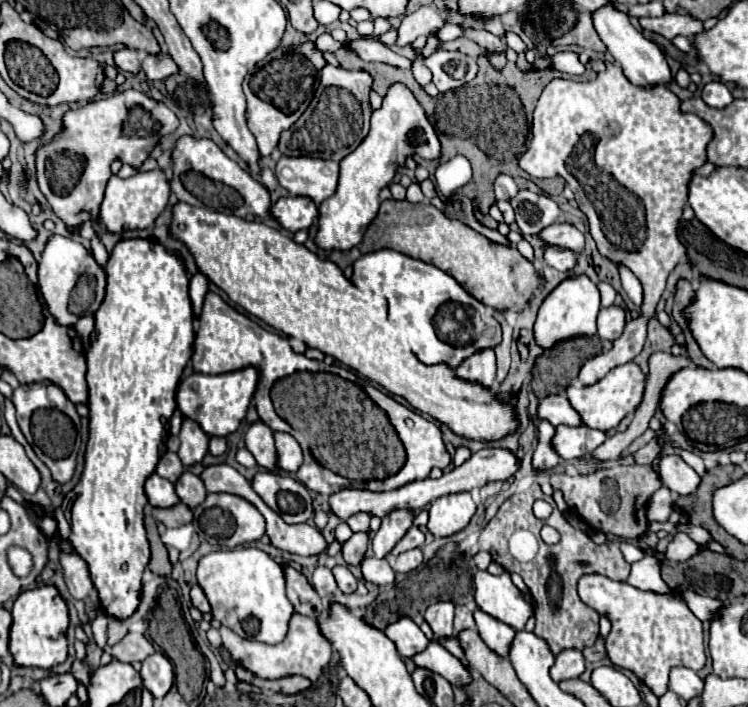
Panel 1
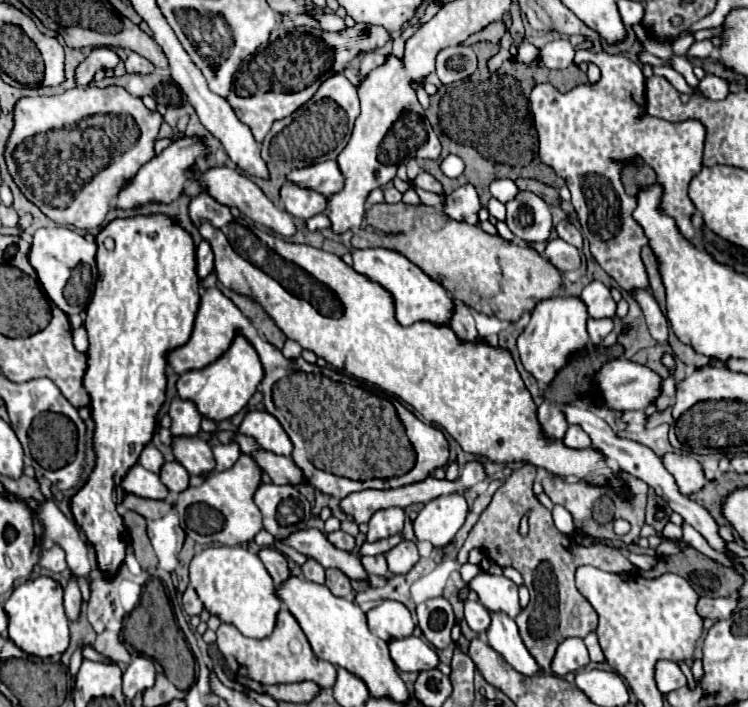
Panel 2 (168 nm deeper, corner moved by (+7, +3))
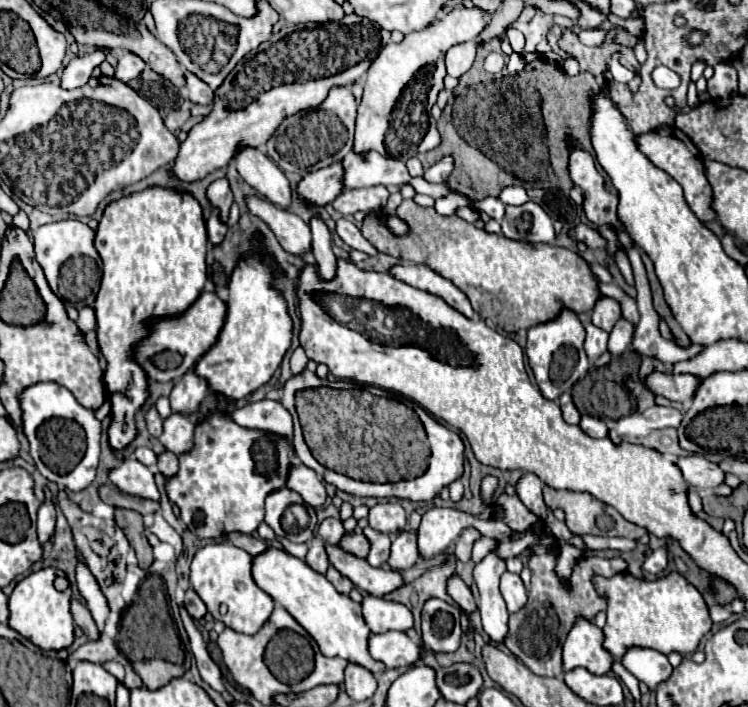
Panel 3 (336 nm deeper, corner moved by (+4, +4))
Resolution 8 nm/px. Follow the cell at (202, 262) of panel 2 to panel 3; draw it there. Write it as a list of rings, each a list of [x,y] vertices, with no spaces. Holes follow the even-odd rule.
[[[213,209],[211,217],[207,219],[207,233],[209,233],[209,241],[211,241],[213,245],[217,245],[217,243],[223,241],[225,233],[227,233],[227,223],[223,223],[223,221],[219,219],[219,209]]]

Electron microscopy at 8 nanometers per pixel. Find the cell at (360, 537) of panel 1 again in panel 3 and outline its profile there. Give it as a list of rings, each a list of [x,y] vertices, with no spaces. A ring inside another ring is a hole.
[[[327,517],[327,519],[323,519],[323,521],[321,521],[321,525],[319,525],[319,531],[317,531],[317,533],[325,539],[325,543],[327,543],[327,545],[337,545],[337,541],[343,537],[345,529],[343,529],[343,525],[341,525],[341,521],[339,521],[339,519]]]

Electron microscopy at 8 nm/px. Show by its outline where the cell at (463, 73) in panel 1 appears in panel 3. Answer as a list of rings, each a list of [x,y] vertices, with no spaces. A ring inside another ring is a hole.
[[[473,41],[453,45],[453,47],[447,51],[447,57],[445,57],[447,73],[453,75],[453,77],[461,77],[463,73],[467,73],[467,71],[471,69],[471,65],[473,65],[475,49],[477,49],[477,45],[475,45]]]

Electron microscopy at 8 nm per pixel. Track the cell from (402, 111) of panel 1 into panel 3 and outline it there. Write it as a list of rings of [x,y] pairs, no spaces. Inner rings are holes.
[[[453,9],[437,19],[431,27],[405,35],[401,43],[389,43],[371,63],[365,77],[363,101],[357,111],[355,151],[379,151],[381,155],[405,157],[431,151],[439,145],[439,133],[431,121],[431,107],[443,87],[445,53],[451,45],[475,41],[485,29],[485,13],[481,9]]]

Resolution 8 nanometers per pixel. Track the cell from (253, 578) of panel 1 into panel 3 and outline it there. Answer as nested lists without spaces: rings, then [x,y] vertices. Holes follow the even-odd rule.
[[[227,541],[205,545],[195,553],[191,561],[191,587],[203,599],[215,621],[223,621],[239,633],[253,635],[259,627],[263,627],[273,611],[273,599],[259,589],[251,577],[251,555]],[[221,603],[227,605],[225,617],[219,613]]]

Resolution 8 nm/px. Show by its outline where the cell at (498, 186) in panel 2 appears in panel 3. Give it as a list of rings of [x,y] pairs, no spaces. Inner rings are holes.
[[[505,187],[499,195],[499,199],[505,203],[505,205],[523,205],[529,201],[529,195],[523,187]]]

